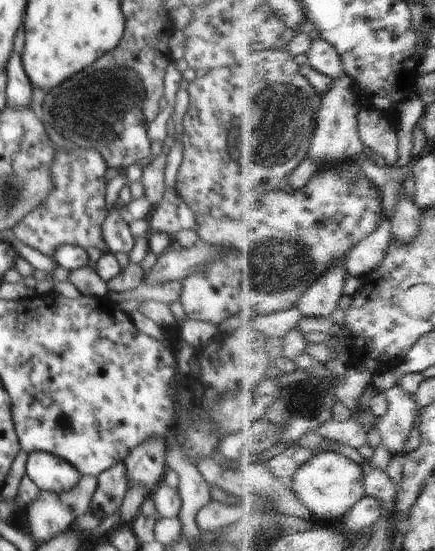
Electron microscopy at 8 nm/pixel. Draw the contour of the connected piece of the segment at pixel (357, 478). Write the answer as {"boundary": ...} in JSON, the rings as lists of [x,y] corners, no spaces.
{"boundary":[[[335,451],[323,452],[303,464],[303,468],[290,480],[290,487],[322,524],[342,521],[347,512],[367,496],[364,466]]]}

